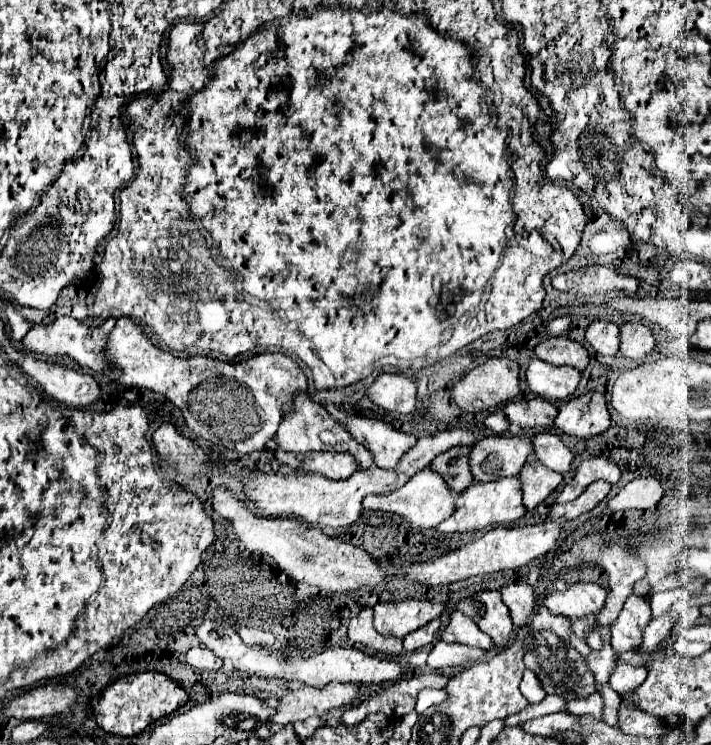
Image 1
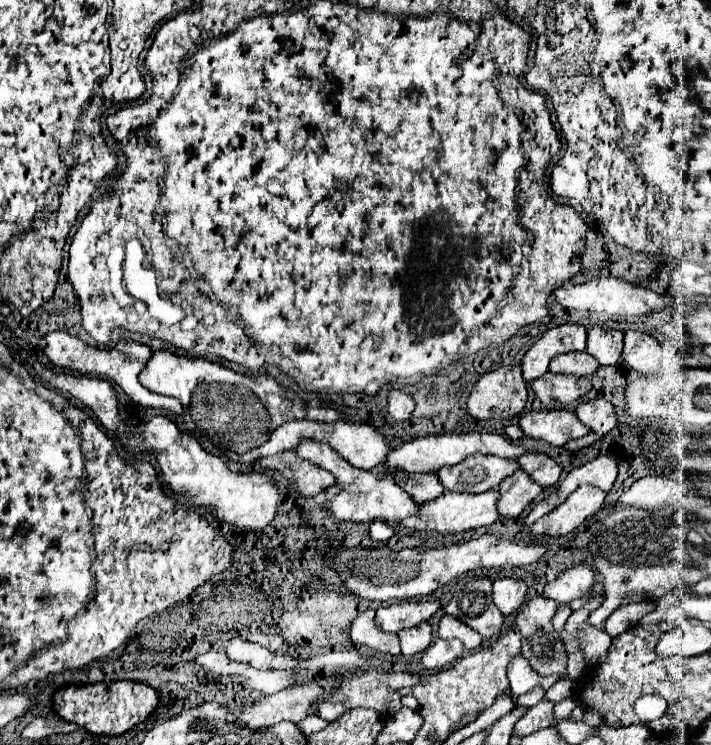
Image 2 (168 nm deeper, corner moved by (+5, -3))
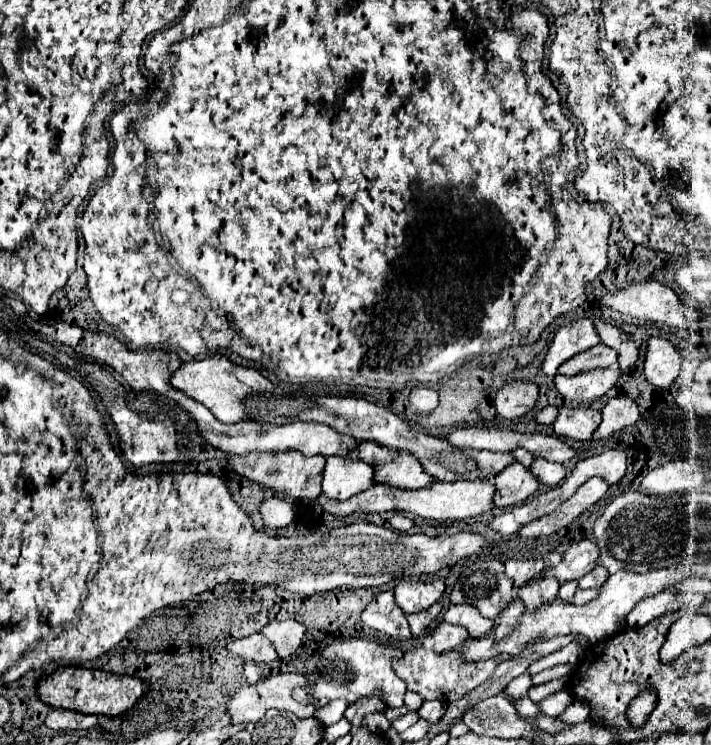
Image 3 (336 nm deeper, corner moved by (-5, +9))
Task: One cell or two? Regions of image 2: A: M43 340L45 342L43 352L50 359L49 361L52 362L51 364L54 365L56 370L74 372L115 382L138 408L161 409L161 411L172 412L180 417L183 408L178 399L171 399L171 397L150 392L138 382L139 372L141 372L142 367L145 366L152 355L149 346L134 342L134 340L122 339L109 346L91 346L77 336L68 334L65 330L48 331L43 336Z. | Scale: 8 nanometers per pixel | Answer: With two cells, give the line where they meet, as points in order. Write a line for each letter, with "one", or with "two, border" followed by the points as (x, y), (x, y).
A: one

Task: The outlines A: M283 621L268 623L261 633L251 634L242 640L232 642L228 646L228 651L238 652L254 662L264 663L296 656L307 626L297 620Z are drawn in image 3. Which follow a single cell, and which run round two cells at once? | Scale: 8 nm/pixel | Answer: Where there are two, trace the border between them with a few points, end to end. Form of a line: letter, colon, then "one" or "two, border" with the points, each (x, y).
A: two, border (261, 632), (271, 643), (279, 657)

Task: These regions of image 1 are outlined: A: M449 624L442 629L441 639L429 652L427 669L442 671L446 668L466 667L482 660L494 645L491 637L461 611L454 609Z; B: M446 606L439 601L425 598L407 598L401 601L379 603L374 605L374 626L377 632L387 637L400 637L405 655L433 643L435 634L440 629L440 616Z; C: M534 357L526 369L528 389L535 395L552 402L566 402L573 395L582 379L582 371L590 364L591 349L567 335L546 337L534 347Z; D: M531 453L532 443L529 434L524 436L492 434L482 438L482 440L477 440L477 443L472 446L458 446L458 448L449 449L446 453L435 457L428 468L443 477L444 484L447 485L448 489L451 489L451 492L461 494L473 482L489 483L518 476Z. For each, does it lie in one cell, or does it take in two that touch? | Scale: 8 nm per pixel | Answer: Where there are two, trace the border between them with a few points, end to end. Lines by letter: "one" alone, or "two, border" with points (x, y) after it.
A: two, border (441, 640), (475, 646), (482, 648), (485, 652)
B: two, border (439, 618), (437, 617), (409, 632), (402, 640)
C: two, border (534, 357), (556, 365), (574, 366), (581, 372)
D: two, border (471, 446), (467, 456), (467, 468), (474, 481)

